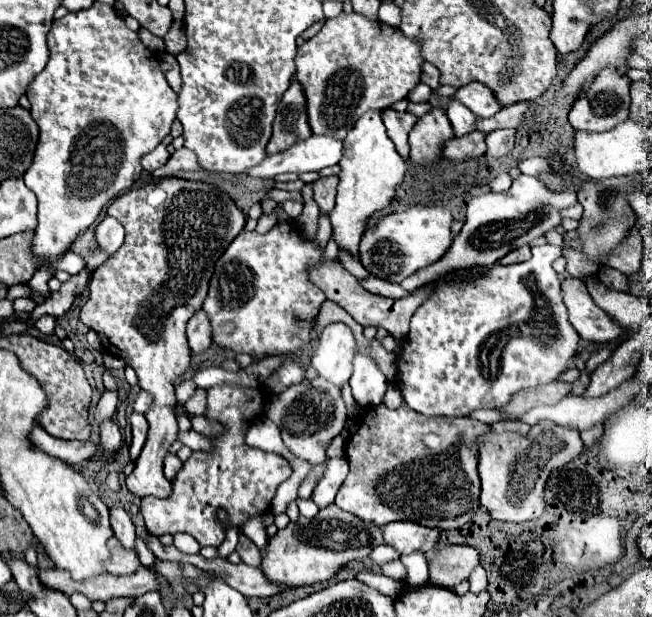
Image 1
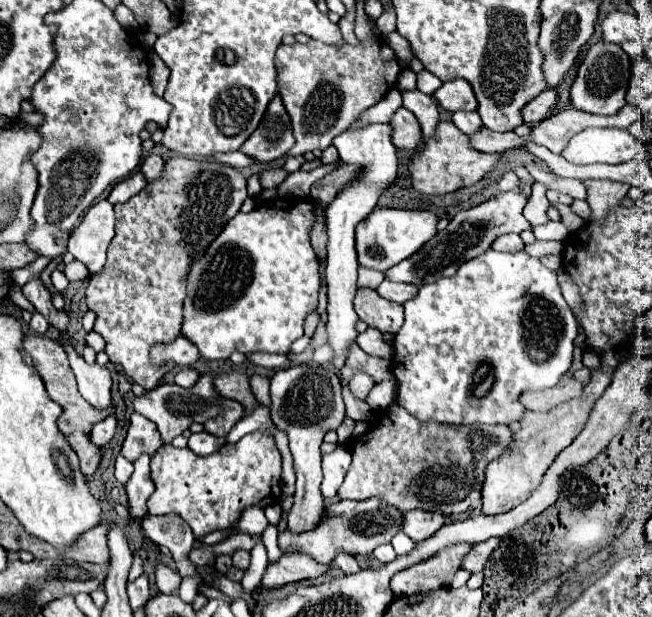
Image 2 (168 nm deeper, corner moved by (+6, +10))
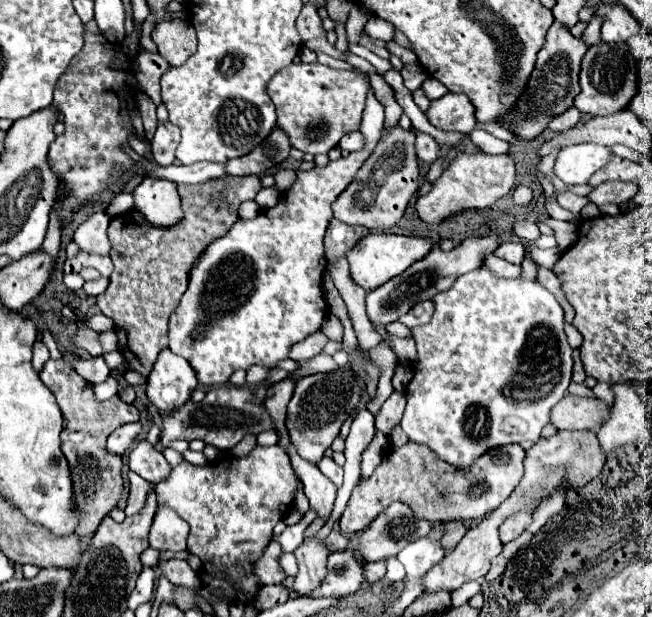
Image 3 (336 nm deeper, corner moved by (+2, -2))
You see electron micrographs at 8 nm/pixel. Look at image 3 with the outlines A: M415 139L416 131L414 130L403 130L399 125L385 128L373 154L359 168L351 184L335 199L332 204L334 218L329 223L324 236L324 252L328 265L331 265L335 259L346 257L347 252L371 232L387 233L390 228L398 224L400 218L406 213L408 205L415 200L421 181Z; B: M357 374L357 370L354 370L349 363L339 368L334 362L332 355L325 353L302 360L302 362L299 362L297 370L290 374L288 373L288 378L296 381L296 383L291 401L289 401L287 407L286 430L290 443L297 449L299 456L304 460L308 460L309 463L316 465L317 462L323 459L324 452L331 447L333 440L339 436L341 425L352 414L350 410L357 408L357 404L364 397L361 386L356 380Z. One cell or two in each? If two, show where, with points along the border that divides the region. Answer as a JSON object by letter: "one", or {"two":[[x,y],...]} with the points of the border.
{"A":{"two":[[334,218],[350,225],[363,225],[370,232]]},"B":{"two":[[337,368],[327,372],[309,374],[296,381]]}}

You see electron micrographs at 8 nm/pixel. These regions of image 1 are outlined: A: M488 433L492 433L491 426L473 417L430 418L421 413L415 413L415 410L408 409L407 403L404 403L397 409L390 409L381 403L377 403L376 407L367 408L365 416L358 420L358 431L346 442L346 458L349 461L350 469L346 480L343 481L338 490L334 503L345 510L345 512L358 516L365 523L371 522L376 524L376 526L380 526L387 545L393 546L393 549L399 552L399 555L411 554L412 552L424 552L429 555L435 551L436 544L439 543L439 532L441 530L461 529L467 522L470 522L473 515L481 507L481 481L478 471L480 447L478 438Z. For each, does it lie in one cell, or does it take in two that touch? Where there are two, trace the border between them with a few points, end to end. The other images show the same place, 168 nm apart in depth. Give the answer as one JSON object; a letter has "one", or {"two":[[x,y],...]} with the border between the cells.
{"A":{"two":[[381,527],[390,521],[407,520],[436,527],[440,530]]}}

